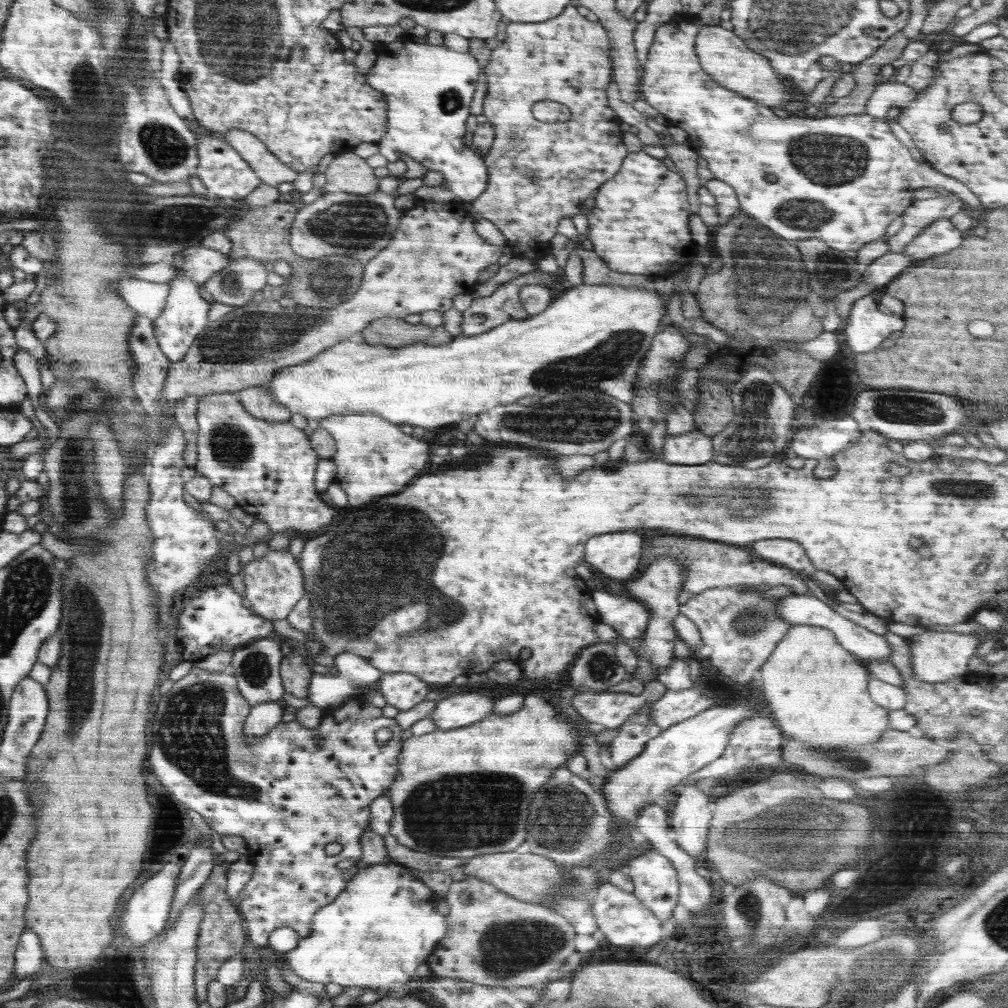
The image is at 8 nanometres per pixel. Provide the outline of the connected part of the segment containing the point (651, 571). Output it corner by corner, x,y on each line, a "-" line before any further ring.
672,554
658,556
640,578
622,584
622,593
624,591
628,592
631,597
642,601
650,608
651,619
648,621
648,627
642,635
642,640
628,641
608,624
598,622
596,628
594,628
594,633
598,635
599,642
608,642
614,645
616,642
624,640
624,644
630,646
630,650
636,654
640,664
645,665
645,667
652,666
654,674
658,675
660,672
668,670
672,660
674,660
674,639
677,638
677,632
673,627
673,623
680,616
678,598
681,592
684,591
682,590
682,581
684,581
684,572
682,572
682,566
678,564
678,556
672,556

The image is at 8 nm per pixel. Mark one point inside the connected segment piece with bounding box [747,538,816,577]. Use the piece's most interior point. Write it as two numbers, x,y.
788,553

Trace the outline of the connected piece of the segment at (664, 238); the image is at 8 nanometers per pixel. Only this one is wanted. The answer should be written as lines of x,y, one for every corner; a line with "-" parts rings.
640,150
638,152
627,153
626,158
624,158
620,170
607,180
602,186
598,187
598,194
594,198
594,208
588,214
582,214
588,218
588,239
592,240
592,246
594,246
594,252
600,257
600,259
607,265
609,270
625,273
630,275
658,275
662,278
671,278
674,274
680,273
682,269
691,264
696,260
698,254
698,244
694,242
690,234
689,227
689,212
690,202
688,202
687,197
687,186
685,184
684,178
682,178
679,172
671,171
662,162
662,159
654,158
654,156
648,156
646,152

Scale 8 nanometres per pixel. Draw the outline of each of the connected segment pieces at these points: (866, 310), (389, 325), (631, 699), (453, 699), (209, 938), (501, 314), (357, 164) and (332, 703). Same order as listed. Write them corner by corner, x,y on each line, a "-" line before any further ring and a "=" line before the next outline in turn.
872,293
856,300
843,327
848,337
846,342
852,348
852,352
874,351
878,348
878,344
882,344
892,332
904,328
904,320
900,316
890,314
890,312
882,312
879,308
874,301
874,294
=
392,317
366,327
360,334
367,344
384,344
394,348
416,343
444,345
454,339
443,326
430,328
421,323
407,324
404,319
=
658,680
648,681
639,695
630,692
619,692
611,695
590,696
588,693
577,692
570,706
577,714
588,722
597,722
605,728
618,728
630,715
660,699
667,688
=
459,693
440,699
429,716
436,729
453,729
480,722
494,712
494,696
486,693
=
214,865
208,881
200,888
200,903
204,918
198,926
198,950
196,950
196,966
194,966
194,989
196,989
196,1003
200,1004
207,1000
208,983
216,980
216,975
222,966
223,961
236,956
244,947
245,934
247,930
242,926
242,918
236,901
226,896
227,871
229,865
=
538,269
505,283
486,298
473,300
470,307
461,312
461,336
476,336
510,320
525,320
528,314
518,299
520,288
528,284
545,286
554,281
554,277
560,280
560,274
548,275
=
353,151
334,155
324,176
330,189
358,195
379,190
379,180
374,175
374,168
=
352,652
336,654
335,666
338,674
319,676
309,682
306,699
323,712
340,708
340,704
364,695
358,692
358,688
368,686
373,689
383,675
369,660

